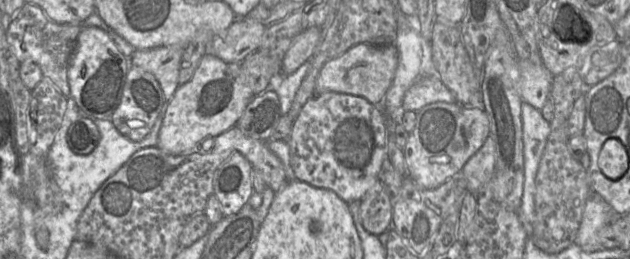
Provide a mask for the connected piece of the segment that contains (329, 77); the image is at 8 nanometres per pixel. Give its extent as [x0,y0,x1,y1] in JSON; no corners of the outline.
[315,44,398,106]

